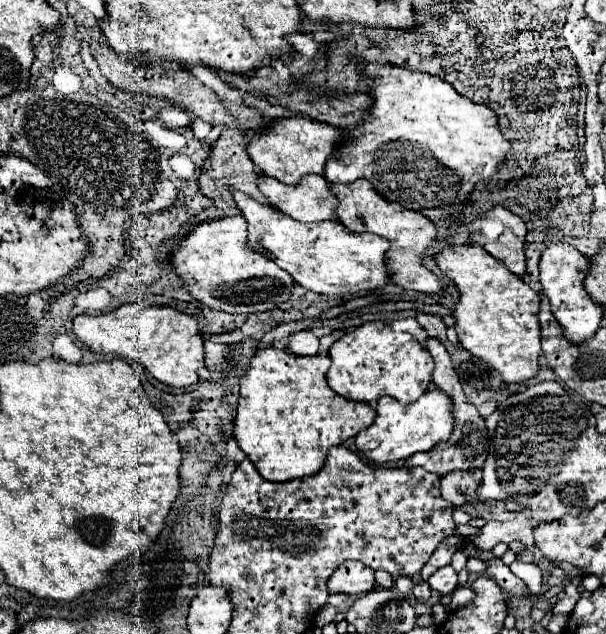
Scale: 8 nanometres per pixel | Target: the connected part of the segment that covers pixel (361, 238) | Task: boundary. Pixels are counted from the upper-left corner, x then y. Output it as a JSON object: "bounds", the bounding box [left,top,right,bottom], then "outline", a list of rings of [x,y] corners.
{"bounds":[233,190,389,296],"outline":[[[239,190],[233,192],[233,200],[247,220],[249,248],[275,260],[275,264],[287,270],[303,288],[327,296],[341,296],[381,288],[389,282],[385,268],[389,240],[373,234],[349,232],[339,220],[321,220],[317,224],[297,222],[291,216],[277,212],[277,208],[269,204],[265,206]]]}

